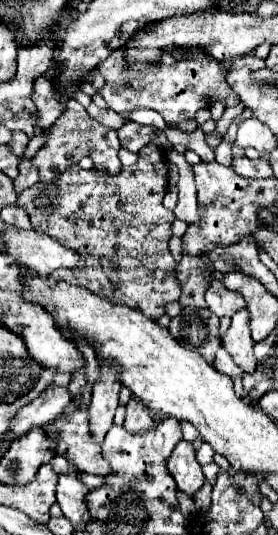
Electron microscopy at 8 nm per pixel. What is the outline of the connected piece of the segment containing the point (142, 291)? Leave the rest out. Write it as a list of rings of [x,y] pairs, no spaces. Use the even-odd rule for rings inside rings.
[[[146,144],[138,152],[138,162],[134,166],[122,166],[120,174],[116,176],[100,174],[94,168],[82,170],[78,164],[62,172],[48,186],[55,187],[58,194],[58,206],[50,212],[36,208],[33,203],[34,198],[44,192],[44,183],[39,182],[24,190],[18,196],[16,206],[26,210],[34,230],[52,236],[62,246],[74,248],[74,252],[80,252],[84,256],[84,268],[62,268],[50,272],[48,280],[64,280],[68,284],[86,286],[98,296],[120,300],[154,320],[166,314],[164,306],[180,298],[180,282],[174,274],[176,262],[168,250],[174,214],[162,206],[162,198],[168,190],[166,176],[166,154],[162,156],[156,144]],[[100,258],[112,260],[122,270],[118,274],[120,284],[116,284],[116,288],[108,284],[108,278],[100,268]],[[150,272],[156,272],[160,276],[160,286],[156,286],[156,290],[152,290],[152,280],[148,280]]]

